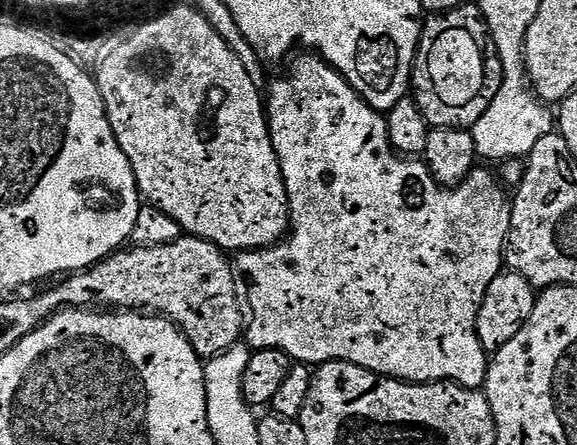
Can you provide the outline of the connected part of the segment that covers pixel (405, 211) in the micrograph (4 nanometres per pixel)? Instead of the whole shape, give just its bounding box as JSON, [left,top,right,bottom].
[235,54,513,389]

